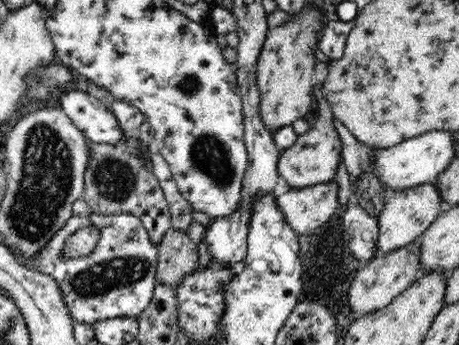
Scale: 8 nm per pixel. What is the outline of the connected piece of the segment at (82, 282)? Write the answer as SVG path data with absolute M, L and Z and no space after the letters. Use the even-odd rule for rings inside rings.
M90 213L88 216L73 216L49 239L47 247L34 262L27 262L27 269L36 269L40 273L52 275L60 284L61 294L69 307L69 314L73 323L87 323L93 325L97 321L114 317L137 317L152 301L155 273L158 265L159 245L151 241L149 232L143 226L140 218L132 214L98 215ZM91 227L97 231L96 247L80 257L65 257L63 252L67 242L80 229Z

